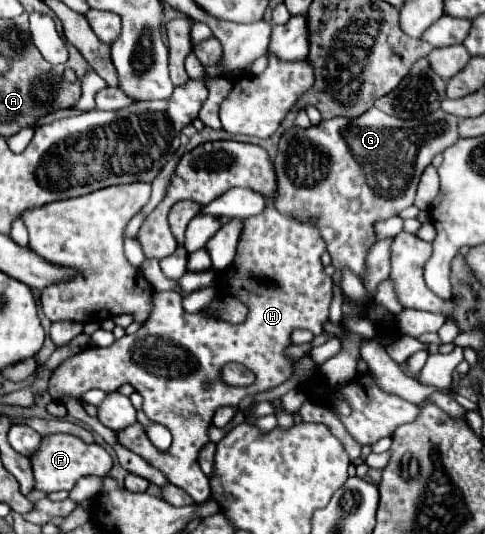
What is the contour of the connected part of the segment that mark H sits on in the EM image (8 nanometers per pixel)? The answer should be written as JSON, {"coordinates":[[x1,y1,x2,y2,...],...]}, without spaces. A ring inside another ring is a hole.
{"coordinates":[[265,197,265,209,259,215,245,219,245,229,239,237,233,263,217,275,217,283,221,283,219,295,221,297,237,297,249,309,249,313,247,313,249,319,233,325,223,319,207,317,205,313,189,315,187,311,183,311,183,307,179,303,179,298,182,298,180,294,174,291,154,291,151,315,139,327,137,333,123,335,111,347,89,347,69,359,65,359,51,373,47,393,51,395,53,401,61,401,63,397,81,397,83,393,87,393,89,389,95,389,95,387,103,389,103,391,115,391,117,387,121,387,125,383,133,385,133,389,137,393,141,393,141,397,143,397,142,410,151,421,157,421,157,423,169,427,169,431,173,435,173,443,167,451,157,449,153,443,149,443,145,429,139,422,119,431,119,441,129,451,141,455,149,465,159,469,173,485,187,491,197,503,209,499,211,497,209,479,201,471,201,467,197,463,197,455,199,455,199,449,209,441,207,429,211,427,215,409,221,405,237,407,245,395,273,389,291,377,293,361,287,361,287,357,285,357,285,347,291,345,291,341,289,341,291,331,307,329,315,336,324,331,323,324,329,318,329,307,333,301,333,281,323,273,323,265,321,265,321,255,325,253,325,247,327,247,327,243,321,237,321,231,315,223,309,223,309,221,297,219,293,215,285,215,285,213,277,211,275,199],[233,361,249,367,257,375,257,381,251,387,231,387,225,381,221,381,221,369]]}

